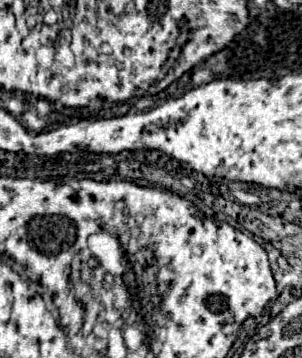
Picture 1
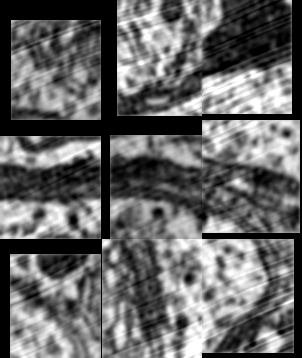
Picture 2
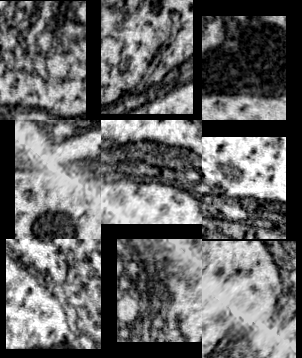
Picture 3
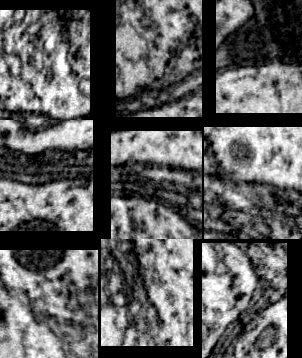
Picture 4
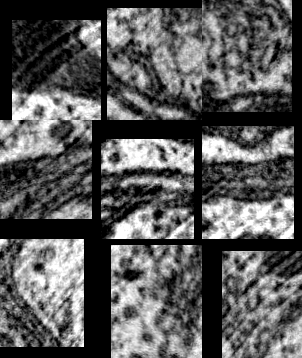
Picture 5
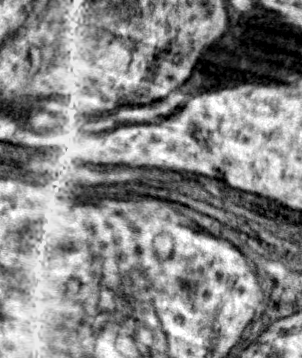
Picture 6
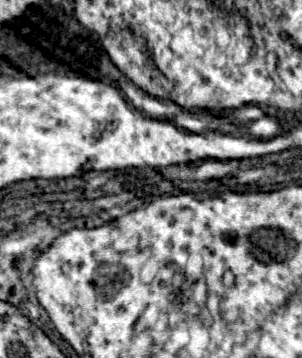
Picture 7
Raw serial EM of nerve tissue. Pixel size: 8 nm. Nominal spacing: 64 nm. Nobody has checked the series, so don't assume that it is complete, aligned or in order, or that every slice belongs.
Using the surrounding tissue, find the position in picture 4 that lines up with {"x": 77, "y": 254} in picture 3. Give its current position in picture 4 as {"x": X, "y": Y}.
{"x": 81, "y": 283}

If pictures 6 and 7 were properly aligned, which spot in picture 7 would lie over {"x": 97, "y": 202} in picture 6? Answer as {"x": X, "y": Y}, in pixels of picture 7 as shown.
{"x": 200, "y": 195}

